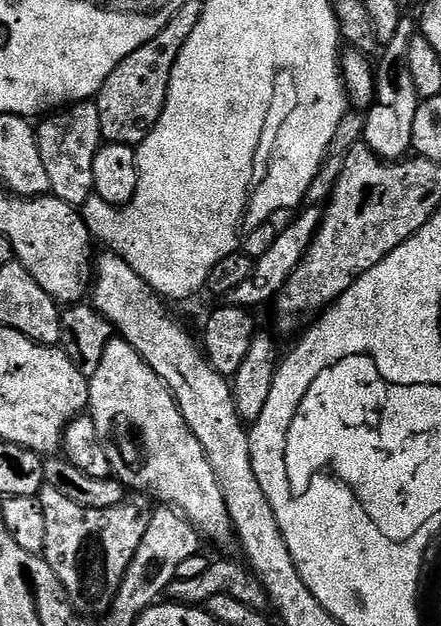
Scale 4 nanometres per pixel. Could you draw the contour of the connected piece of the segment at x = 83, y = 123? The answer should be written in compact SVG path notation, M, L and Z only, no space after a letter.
M94 101L76 102L58 112L52 112L38 123L39 151L49 172L51 194L71 206L81 208L94 195L93 160L100 146L104 145L101 116Z

